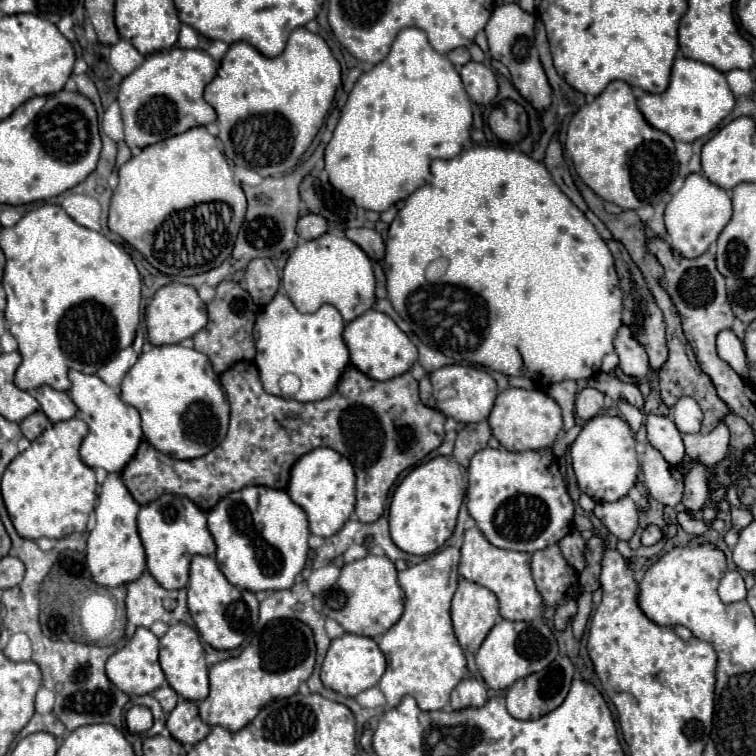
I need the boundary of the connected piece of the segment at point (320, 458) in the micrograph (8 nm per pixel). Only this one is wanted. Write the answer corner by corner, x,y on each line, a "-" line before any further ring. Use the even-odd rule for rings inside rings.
316,448
304,454
292,468
290,484
288,484
290,498
304,508
310,532
316,536
334,536
350,518
354,504
356,504
356,476
352,464
340,456
332,448

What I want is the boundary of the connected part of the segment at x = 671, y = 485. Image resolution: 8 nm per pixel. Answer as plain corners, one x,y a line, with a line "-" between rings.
646,444
642,456
642,476
648,494
664,506
676,506
682,500
684,476
672,468
664,456
650,444

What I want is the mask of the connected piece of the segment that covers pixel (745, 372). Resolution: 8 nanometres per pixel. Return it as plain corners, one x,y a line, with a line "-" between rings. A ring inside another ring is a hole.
722,330
716,338
716,350
718,356
732,366
732,370
742,376
744,380
750,378
750,368
746,364
746,352
742,346
742,340
732,330

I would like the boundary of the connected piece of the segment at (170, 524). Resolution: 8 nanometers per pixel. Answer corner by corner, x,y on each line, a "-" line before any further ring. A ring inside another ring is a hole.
164,494
158,500
140,508
138,532
146,550
148,570
162,588
176,590
188,584
190,562
196,554
210,556
216,550
212,534
206,526
206,514
184,496

